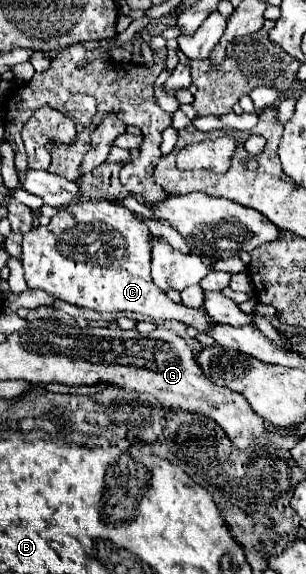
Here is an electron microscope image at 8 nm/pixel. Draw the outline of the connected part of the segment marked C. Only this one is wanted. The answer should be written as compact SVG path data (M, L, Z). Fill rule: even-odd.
M83 199L59 209L47 227L33 227L23 235L23 271L31 289L43 289L71 305L99 313L141 313L149 319L175 319L199 331L209 331L215 321L205 309L173 303L151 281L151 233L119 201Z

